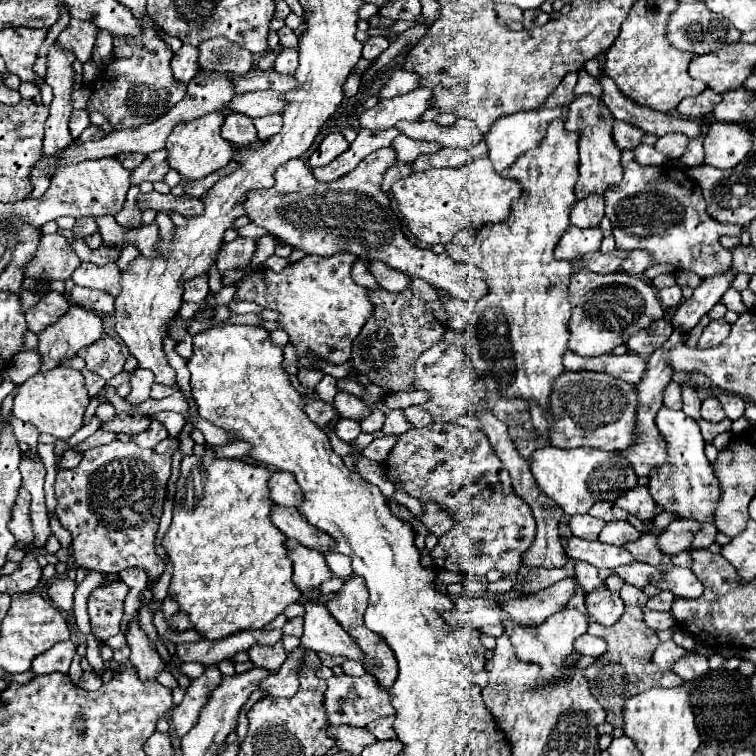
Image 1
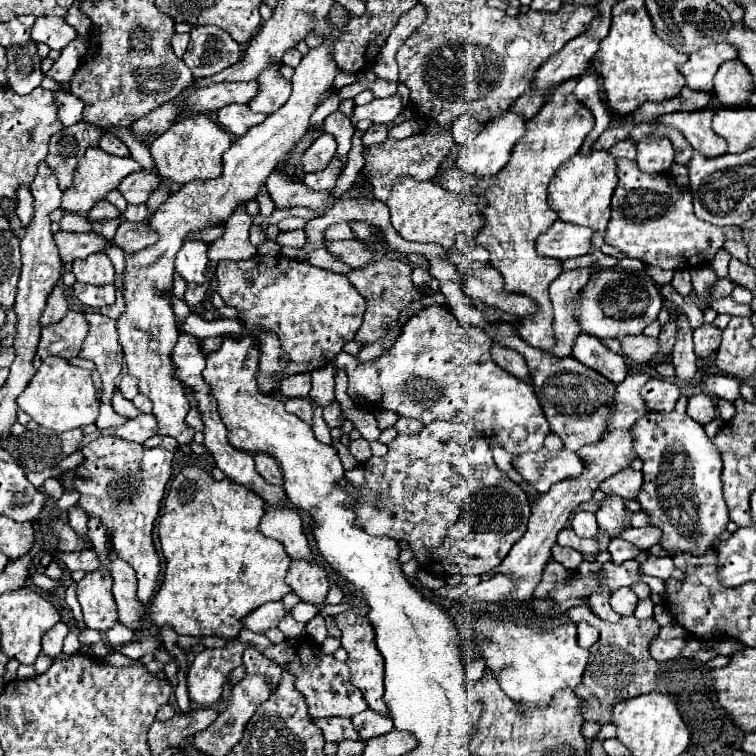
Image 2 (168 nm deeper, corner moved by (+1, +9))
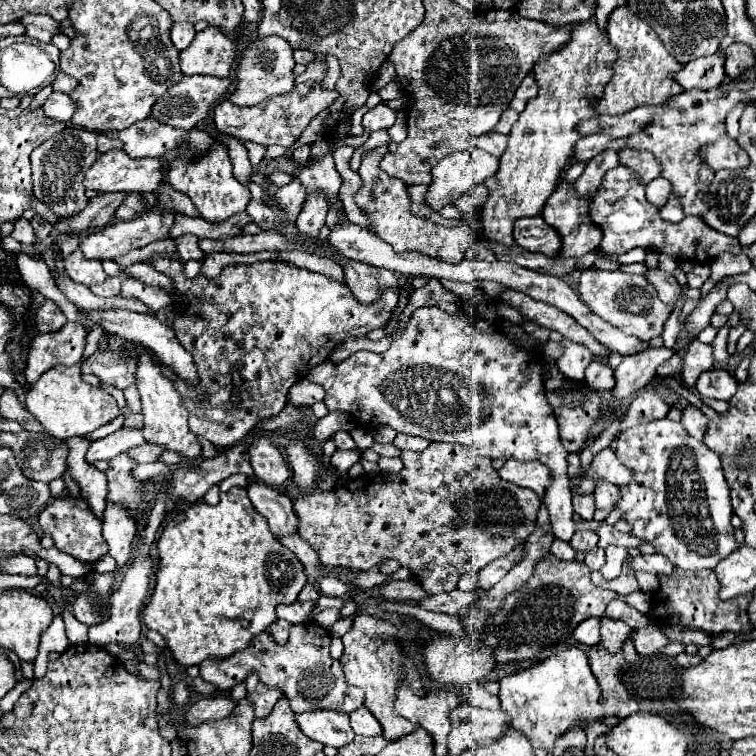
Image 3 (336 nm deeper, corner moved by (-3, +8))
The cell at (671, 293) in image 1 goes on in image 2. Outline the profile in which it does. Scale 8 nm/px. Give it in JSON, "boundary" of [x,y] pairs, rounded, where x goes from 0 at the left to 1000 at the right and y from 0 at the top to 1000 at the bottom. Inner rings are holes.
{"boundary":[[[894,358],[892,369],[889,369],[889,380],[899,388],[899,390],[913,390],[915,385],[915,372],[913,372],[913,361],[910,358]]]}

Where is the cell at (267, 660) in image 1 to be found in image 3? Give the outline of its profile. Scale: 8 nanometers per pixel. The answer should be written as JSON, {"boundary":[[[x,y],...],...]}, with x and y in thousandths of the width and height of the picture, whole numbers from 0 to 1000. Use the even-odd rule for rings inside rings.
{"boundary":[[[331,892],[331,897],[325,897],[325,907],[328,907],[328,923],[336,929],[339,950],[354,947],[365,926],[373,921],[370,913],[357,913],[357,907],[347,907],[347,902],[341,902],[341,892]]]}

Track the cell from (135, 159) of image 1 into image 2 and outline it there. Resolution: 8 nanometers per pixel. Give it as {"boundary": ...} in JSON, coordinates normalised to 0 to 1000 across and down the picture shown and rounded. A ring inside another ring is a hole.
{"boundary":[[[138,173],[138,176],[135,176],[135,184],[130,187],[130,194],[138,197],[138,200],[143,200],[146,205],[161,205],[161,208],[172,205],[169,194],[167,194],[156,181],[151,181],[146,173]]]}

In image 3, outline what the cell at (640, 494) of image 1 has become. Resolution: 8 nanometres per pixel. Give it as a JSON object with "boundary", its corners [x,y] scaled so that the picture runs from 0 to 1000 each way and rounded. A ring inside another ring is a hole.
{"boundary":[[[799,593],[796,598],[786,603],[775,624],[775,632],[778,635],[802,635],[815,643],[825,643],[828,638],[833,638],[833,632],[839,632],[839,624],[828,619],[823,611],[817,611],[817,603],[812,601],[810,593]]]}

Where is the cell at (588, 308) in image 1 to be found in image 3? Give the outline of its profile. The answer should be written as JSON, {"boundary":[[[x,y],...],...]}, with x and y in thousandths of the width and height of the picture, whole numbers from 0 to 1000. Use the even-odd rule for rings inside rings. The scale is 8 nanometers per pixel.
{"boundary":[[[772,357],[767,365],[767,394],[778,402],[778,407],[791,415],[796,423],[804,429],[820,434],[825,442],[860,450],[865,444],[876,442],[878,426],[884,423],[889,405],[878,402],[870,394],[868,381],[854,370],[854,365],[841,365],[841,362],[825,362],[820,357]]]}

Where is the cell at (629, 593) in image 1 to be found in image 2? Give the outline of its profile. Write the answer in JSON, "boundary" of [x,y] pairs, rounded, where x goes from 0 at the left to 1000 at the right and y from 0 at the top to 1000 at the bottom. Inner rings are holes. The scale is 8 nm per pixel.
{"boundary":[[[823,776],[823,779],[812,782],[810,790],[807,790],[807,800],[810,800],[812,808],[815,808],[817,813],[823,813],[823,816],[839,813],[841,795],[844,795],[844,790],[836,784],[833,776]]]}

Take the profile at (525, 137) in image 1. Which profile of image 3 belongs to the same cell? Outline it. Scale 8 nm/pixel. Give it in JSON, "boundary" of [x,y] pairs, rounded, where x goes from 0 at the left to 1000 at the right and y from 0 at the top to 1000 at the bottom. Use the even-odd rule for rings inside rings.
{"boundary":[[[630,193],[619,196],[616,201],[601,201],[601,204],[595,204],[595,209],[585,209],[585,214],[579,214],[571,222],[571,243],[569,243],[566,254],[563,254],[563,267],[574,278],[582,278],[590,270],[603,267],[624,246],[638,243],[643,235],[653,233],[656,225],[659,225],[659,214],[661,214],[661,209],[656,209],[648,201],[643,201],[638,196],[630,196]]]}

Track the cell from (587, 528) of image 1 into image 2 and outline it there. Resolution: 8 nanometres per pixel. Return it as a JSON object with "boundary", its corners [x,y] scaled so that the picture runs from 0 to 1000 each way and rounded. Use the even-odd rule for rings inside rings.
{"boundary":[[[765,676],[757,687],[757,700],[762,702],[765,710],[786,710],[788,702],[791,702],[791,694],[788,694],[788,684],[783,679],[775,679],[775,676]]]}

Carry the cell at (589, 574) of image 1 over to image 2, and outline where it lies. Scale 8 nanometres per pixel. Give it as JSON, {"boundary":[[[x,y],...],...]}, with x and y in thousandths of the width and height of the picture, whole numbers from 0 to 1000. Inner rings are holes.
{"boundary":[[[741,721],[730,724],[730,737],[733,737],[733,742],[743,745],[754,755],[759,755],[770,745],[770,739],[772,739],[770,731],[765,731],[765,729],[754,726],[754,724],[741,724]]]}

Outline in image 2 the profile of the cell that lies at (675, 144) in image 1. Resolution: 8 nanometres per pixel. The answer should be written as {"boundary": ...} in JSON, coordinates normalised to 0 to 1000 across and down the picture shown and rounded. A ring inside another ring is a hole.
{"boundary":[[[852,181],[841,189],[841,216],[852,229],[884,229],[889,221],[892,197],[886,187],[873,181]]]}

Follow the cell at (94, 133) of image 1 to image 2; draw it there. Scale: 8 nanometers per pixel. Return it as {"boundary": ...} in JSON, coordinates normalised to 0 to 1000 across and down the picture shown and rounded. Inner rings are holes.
{"boundary":[[[111,160],[98,163],[93,168],[82,168],[77,176],[66,181],[66,200],[61,205],[61,218],[77,237],[79,253],[95,247],[95,237],[101,229],[101,218],[116,194],[130,192],[130,181],[135,173],[124,165],[114,165]]]}

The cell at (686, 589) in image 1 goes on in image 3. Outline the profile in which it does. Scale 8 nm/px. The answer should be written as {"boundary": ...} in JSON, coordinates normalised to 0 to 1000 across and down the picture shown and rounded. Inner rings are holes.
{"boundary":[[[847,733],[841,738],[836,738],[833,749],[839,754],[852,754],[852,757],[862,757],[862,759],[889,759],[892,757],[892,746],[884,743],[884,738],[876,738],[876,733]]]}

